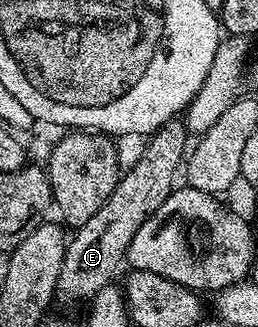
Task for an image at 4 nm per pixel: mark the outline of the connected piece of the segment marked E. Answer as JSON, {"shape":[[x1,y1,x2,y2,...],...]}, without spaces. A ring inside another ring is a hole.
{"shape":[[179,119,172,120,147,137,145,144,148,145,141,150,132,169,129,172,127,169,114,186,114,194,110,194,110,198,102,202,102,210,98,210,98,214,94,214,94,218,90,218,86,226,71,233,56,283,56,295,61,301,91,301,96,292,102,290,102,286,113,283,115,276,112,275,119,270,120,263,125,263,130,242,134,234,138,234,138,226,149,220,158,206,162,206,162,202,166,202,166,198,173,192,177,183,176,171,179,168,181,171,186,160,186,149,190,144,187,127]]}

